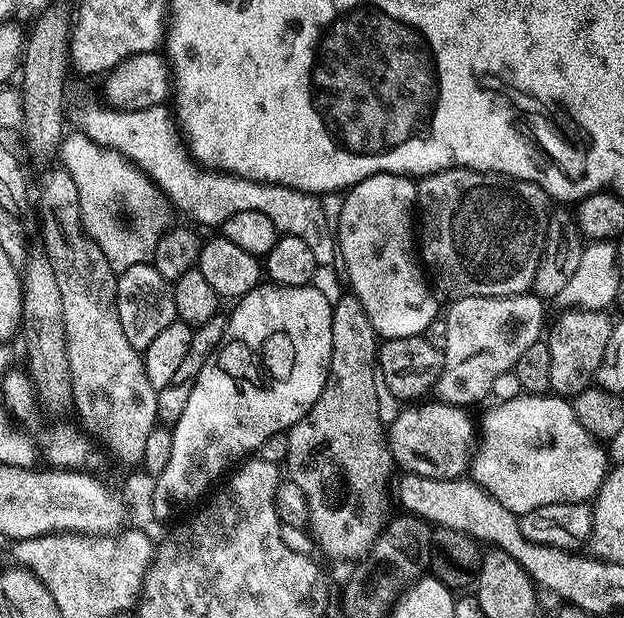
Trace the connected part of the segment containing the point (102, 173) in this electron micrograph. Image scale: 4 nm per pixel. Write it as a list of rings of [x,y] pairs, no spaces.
[[[84,132],[67,133],[62,139],[61,154],[61,165],[70,173],[72,180],[76,180],[76,192],[80,192],[82,226],[88,237],[96,240],[96,244],[100,244],[100,248],[108,256],[108,264],[115,272],[121,272],[132,268],[132,264],[150,262],[154,253],[154,245],[162,237],[166,226],[156,216],[168,206],[162,191],[137,166],[127,161],[115,150],[109,150],[91,141]]]

